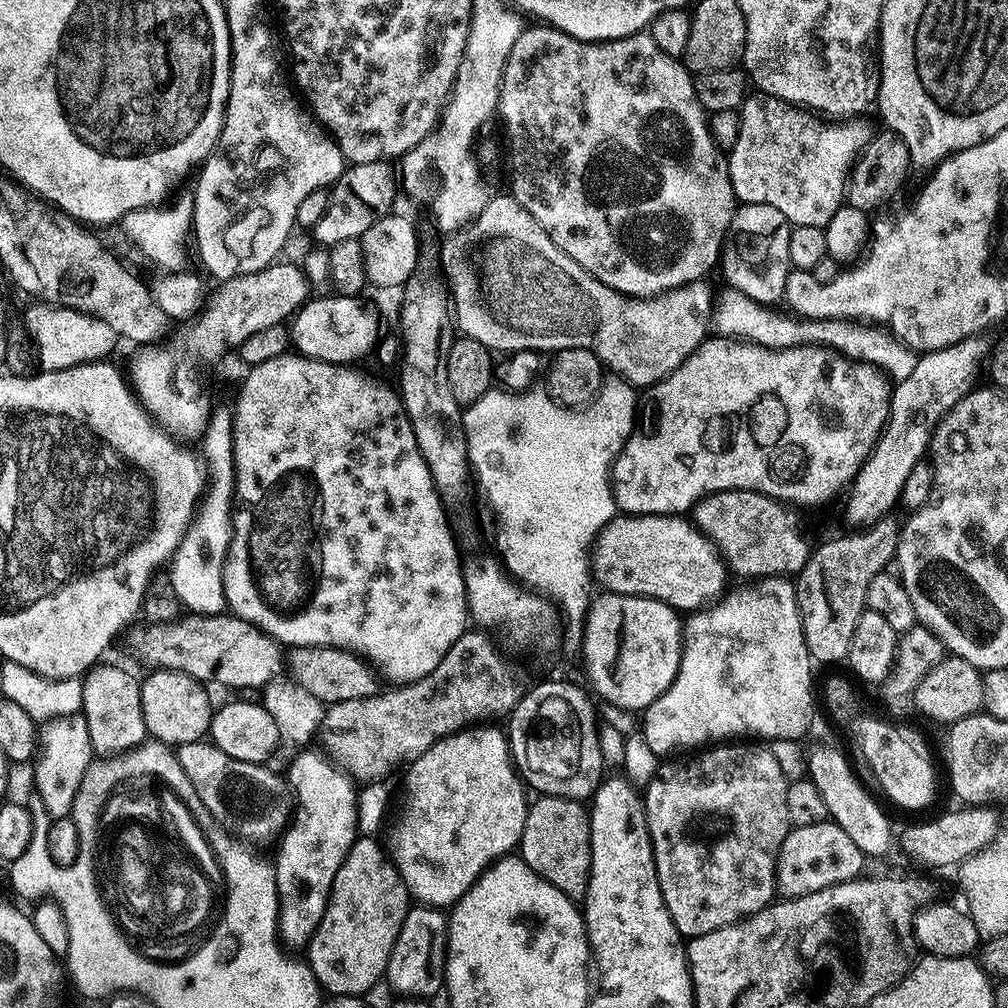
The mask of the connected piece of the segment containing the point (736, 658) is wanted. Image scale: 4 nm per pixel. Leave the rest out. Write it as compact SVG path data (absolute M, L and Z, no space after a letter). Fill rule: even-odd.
M765 576L745 584L745 588L736 588L729 596L721 595L715 602L693 611L689 615L692 617L683 621L680 665L674 682L642 712L642 733L659 758L672 754L667 752L675 748L696 750L713 742L740 738L743 732L749 732L752 738L765 736L768 742L799 741L812 724L814 661L804 641L795 583L784 576Z

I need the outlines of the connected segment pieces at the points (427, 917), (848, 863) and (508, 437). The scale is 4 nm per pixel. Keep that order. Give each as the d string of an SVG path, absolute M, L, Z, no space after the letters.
M431 906L409 907L406 918L402 922L402 930L398 930L398 938L394 942L394 950L390 950L386 984L394 991L400 992L404 998L432 998L436 991L443 989L446 984L444 965L448 963L448 921L441 909Z
M834 822L792 828L776 852L774 888L784 898L805 896L823 888L830 888L833 884L843 884L849 880L857 879L861 875L860 871L864 868L864 862L866 862L866 856L858 846L854 846L854 838L850 838L850 834L846 834L846 830L842 830L842 826L838 826Z
M608 384L608 392L604 392L604 396L600 396L600 404L596 404L596 408L588 408L588 412L584 412L584 416L576 416L576 412L560 412L560 408L552 408L552 404L548 404L547 398L539 396L534 390L528 390L528 392L499 392L499 390L493 390L480 400L467 405L465 412L468 413L462 416L462 427L464 437L468 439L468 459L471 467L474 469L478 480L480 476L481 482L488 487L488 498L496 507L501 522L505 524L504 544L508 547L508 553L502 556L503 563L513 577L519 578L533 589L541 590L549 597L555 598L561 605L564 603L568 608L576 607L584 610L587 609L590 603L590 595L588 596L590 554L588 549L596 533L618 512L616 499L612 496L610 469L612 461L623 450L624 443L628 441L628 437L634 431L634 425L638 420L636 402L638 402L638 392L628 392L628 388L624 388L624 384Z

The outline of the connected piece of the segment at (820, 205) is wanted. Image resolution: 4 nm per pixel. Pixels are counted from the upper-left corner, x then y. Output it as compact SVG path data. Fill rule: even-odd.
M749 95L739 109L740 129L732 153L726 156L733 197L740 204L774 206L793 226L824 228L845 203L844 183L849 183L850 173L874 131L860 120L864 118L829 122L807 107L755 95Z

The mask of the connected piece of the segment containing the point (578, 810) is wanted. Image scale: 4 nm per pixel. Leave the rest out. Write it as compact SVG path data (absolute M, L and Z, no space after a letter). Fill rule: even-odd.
M559 795L531 801L518 852L544 880L562 890L569 900L580 902L588 895L592 873L592 821L589 809L583 808L579 799Z

